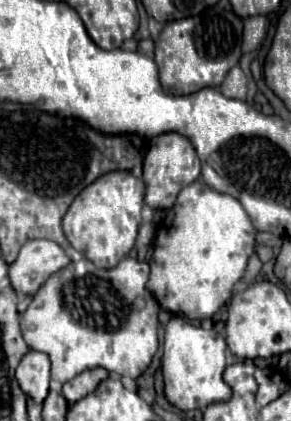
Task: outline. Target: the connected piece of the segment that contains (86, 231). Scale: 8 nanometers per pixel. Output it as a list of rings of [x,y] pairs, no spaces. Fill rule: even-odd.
[[[111,171],[107,175],[101,175],[95,183],[87,185],[75,197],[69,211],[65,213],[63,233],[67,241],[97,267],[115,267],[135,245],[144,195],[143,181],[133,177],[129,171]]]

